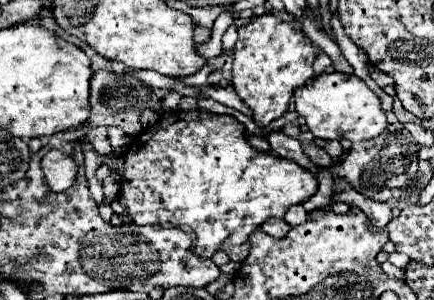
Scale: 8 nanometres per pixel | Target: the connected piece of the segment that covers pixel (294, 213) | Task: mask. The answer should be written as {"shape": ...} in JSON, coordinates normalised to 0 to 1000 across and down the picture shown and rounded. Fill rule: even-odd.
{"shape":[[[675,683],[666,690],[666,703],[657,710],[652,723],[671,757],[684,757],[684,750],[698,750],[707,737],[707,703],[698,697],[698,683]]]}

